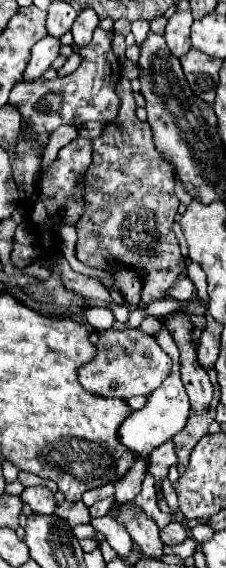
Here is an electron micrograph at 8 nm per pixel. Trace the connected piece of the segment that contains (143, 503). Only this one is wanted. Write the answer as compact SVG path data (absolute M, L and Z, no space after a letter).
M147 472L147 476L145 476L145 480L143 480L143 490L141 490L141 494L133 500L133 506L139 508L141 512L145 512L151 520L155 520L157 526L159 526L161 530L173 520L169 514L163 514L163 512L157 508L155 480L149 476L149 472Z

